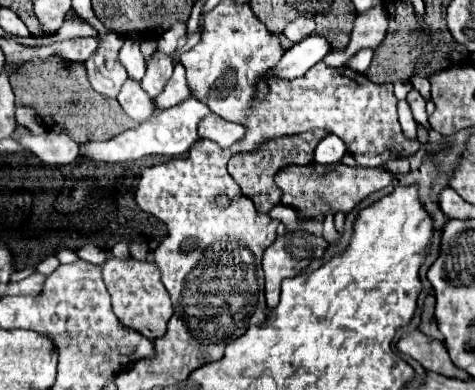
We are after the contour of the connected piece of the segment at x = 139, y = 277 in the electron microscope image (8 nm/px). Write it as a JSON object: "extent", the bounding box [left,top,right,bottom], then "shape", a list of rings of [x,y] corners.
{"extent":[102,258,172,338],"shape":[[[112,258],[102,266],[102,276],[112,296],[114,314],[122,324],[146,334],[146,338],[160,338],[166,334],[168,320],[172,318],[172,302],[160,280],[160,270],[152,260],[140,262],[136,258]]]}

